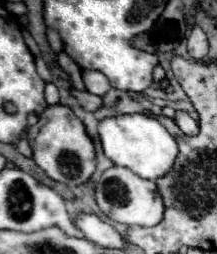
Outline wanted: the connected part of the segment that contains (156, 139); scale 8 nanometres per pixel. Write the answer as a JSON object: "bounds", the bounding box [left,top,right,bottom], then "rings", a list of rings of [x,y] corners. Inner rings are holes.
{"bounds":[97,114,179,180],"rings":[[[119,114],[115,118],[103,118],[97,132],[105,156],[113,160],[113,164],[129,168],[145,180],[157,180],[165,176],[173,168],[173,162],[179,154],[175,138],[157,120],[145,114]]]}

